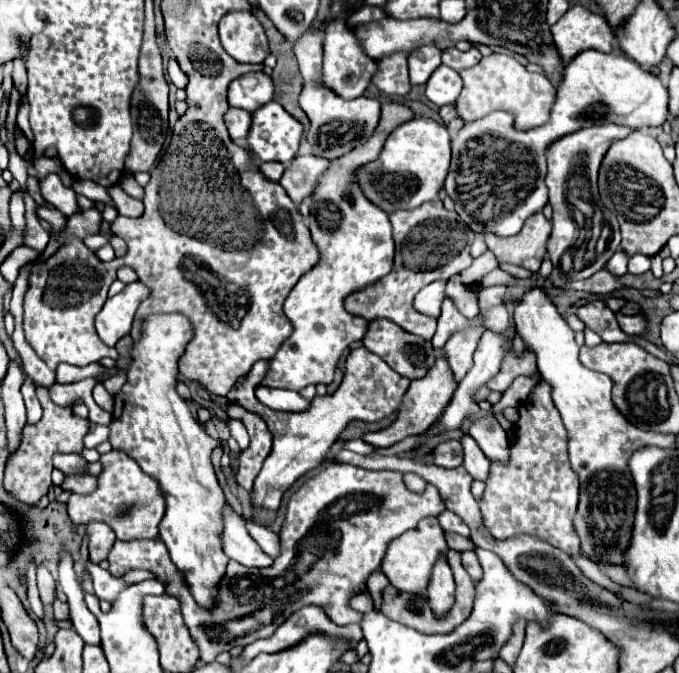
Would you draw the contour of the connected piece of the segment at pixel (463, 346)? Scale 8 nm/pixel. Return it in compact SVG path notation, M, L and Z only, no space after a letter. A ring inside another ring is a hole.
M469 327L463 331L457 331L449 337L449 341L443 347L443 355L447 359L447 365L455 377L455 383L459 385L461 377L473 367L473 353L481 341L481 335L485 333L485 327Z

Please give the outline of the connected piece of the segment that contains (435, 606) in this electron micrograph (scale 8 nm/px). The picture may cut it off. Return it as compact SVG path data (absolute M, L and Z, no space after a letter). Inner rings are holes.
M441 553L437 559L431 579L429 579L429 589L427 589L427 599L437 617L449 611L449 607L455 601L455 583L453 583L453 573L451 567L447 565L447 557Z

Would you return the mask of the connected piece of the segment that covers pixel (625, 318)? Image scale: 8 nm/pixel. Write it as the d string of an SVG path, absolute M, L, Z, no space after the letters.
M619 313L619 327L627 335L639 335L645 331L645 317L643 315L623 315Z

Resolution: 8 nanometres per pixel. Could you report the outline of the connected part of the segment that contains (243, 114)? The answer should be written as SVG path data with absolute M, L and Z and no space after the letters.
M229 109L225 113L225 125L229 131L229 137L241 147L247 147L247 133L251 127L251 113L243 109Z

